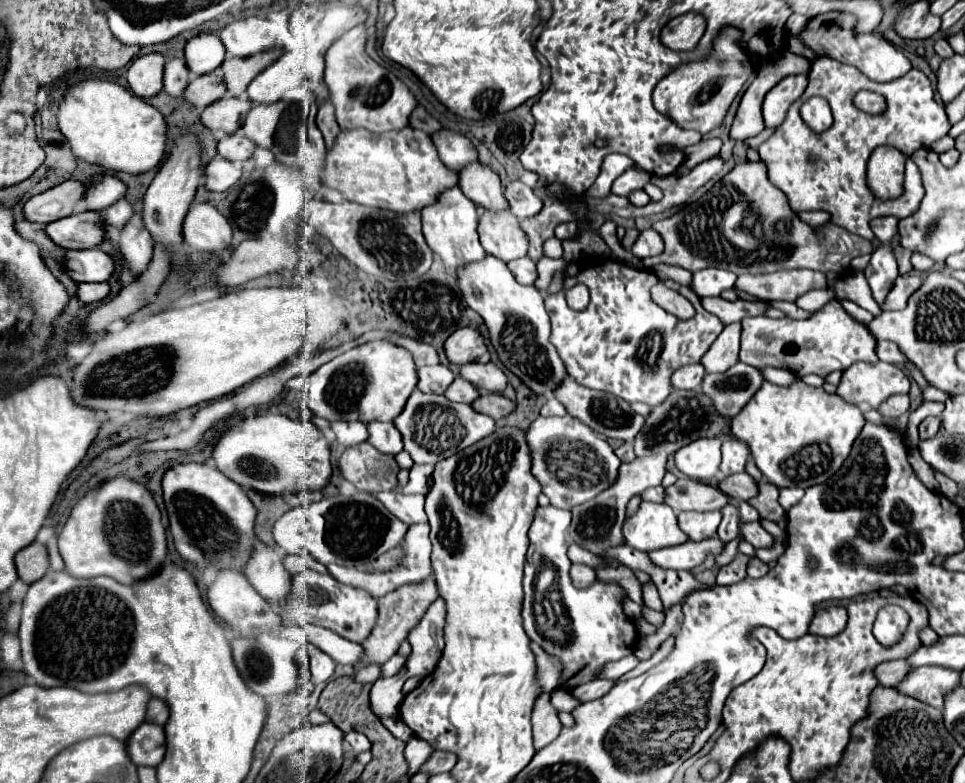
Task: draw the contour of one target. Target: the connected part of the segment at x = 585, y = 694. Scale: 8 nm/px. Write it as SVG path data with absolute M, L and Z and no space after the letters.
M591 680L591 682L585 682L585 684L577 686L575 690L571 690L571 694L581 702L589 702L589 700L597 700L603 694L607 694L613 684L615 684L613 680Z

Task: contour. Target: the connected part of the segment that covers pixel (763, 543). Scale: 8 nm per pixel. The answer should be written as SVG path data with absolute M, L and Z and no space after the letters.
M747 522L739 524L741 534L747 542L751 542L755 548L769 548L773 544L773 536L759 524L759 522Z

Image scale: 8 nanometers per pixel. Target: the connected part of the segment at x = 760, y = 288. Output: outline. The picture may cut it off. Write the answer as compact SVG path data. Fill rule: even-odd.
M781 270L771 274L741 274L735 280L735 288L743 290L759 300L789 300L793 302L801 294L817 288L825 288L825 274L813 270Z

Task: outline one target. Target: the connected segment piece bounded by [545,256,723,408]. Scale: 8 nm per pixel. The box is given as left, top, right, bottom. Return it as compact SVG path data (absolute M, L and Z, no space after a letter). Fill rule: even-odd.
M581 256L579 260L571 262L567 266L563 290L545 298L545 310L551 320L549 340L557 348L557 354L563 360L569 376L573 376L577 382L581 382L587 388L611 392L611 394L623 398L625 402L645 402L651 408L657 406L659 402L663 402L663 398L667 398L667 394L671 394L671 390L673 390L671 380L669 380L671 370L677 370L679 366L685 366L685 364L699 362L701 356L709 350L709 346L715 342L715 338L723 330L723 324L713 314L703 310L699 298L695 298L695 294L691 294L691 288L681 286L673 280L665 280L665 286L683 294L697 312L695 312L695 318L689 318L689 320L677 320L675 316L667 314L663 308L659 308L651 300L649 290L651 290L651 286L657 284L657 280L659 278L655 272L629 268L629 266L617 264L617 260L613 260L613 258ZM575 284L585 284L589 288L589 296L591 296L589 306L581 312L571 310L565 302L565 290L569 290L567 286L575 286Z

